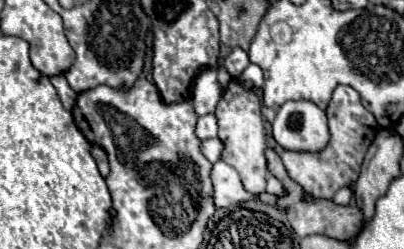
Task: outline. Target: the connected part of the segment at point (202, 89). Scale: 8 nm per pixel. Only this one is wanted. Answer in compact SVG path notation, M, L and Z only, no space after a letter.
M203 69L197 75L197 97L195 97L195 81L191 85L191 103L197 115L209 115L215 111L221 99L221 87L217 83L217 69Z

